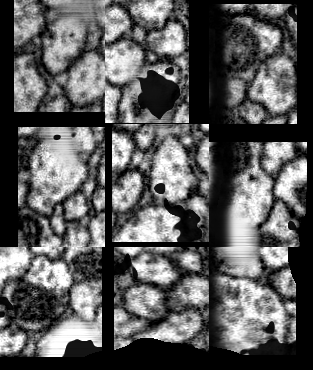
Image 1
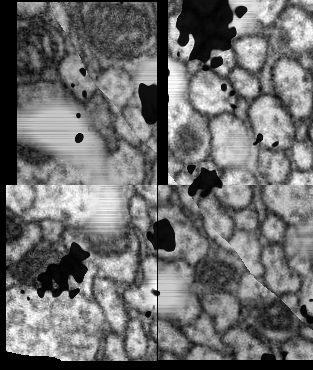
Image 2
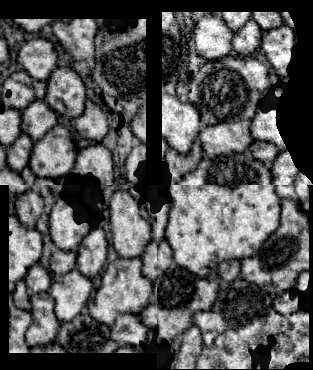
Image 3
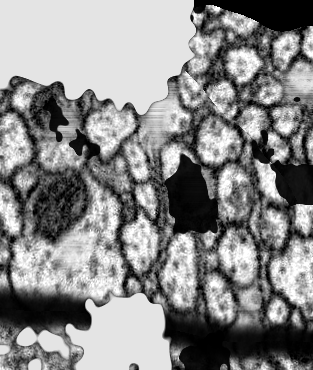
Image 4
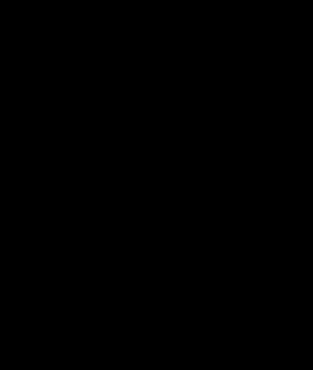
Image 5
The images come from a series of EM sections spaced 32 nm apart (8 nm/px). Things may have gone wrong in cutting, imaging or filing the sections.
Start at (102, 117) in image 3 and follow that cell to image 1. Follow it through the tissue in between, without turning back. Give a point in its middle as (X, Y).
(170, 41)

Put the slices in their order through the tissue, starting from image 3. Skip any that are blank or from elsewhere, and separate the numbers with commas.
3, 4, 2, 1

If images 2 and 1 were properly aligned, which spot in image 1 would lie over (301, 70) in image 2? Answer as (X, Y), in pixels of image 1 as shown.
(57, 25)

